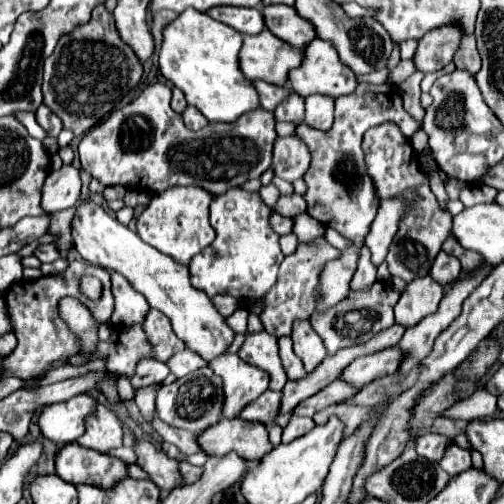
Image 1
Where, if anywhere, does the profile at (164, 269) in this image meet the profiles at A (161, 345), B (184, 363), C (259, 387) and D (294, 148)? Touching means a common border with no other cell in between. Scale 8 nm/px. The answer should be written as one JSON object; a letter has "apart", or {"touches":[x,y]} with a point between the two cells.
{"A":{"touches":[171,325]},"B":{"touches":[197,354]},"C":{"touches":[217,356]},"D":"apart"}

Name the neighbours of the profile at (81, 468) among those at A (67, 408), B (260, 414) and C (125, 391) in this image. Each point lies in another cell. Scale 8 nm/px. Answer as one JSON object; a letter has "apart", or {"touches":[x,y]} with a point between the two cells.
{"A":{"touches":[68,442]},"B":"apart","C":"apart"}

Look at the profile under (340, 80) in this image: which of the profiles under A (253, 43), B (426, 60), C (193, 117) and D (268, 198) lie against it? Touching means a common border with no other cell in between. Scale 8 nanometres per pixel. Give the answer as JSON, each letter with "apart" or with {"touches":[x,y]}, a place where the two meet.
{"A":{"touches":[296,68]},"B":"apart","C":"apart","D":"apart"}

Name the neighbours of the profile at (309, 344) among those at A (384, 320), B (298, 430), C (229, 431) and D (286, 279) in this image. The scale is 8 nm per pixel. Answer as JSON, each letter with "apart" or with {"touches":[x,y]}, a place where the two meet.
{"A":{"touches":[318,335]},"B":"apart","C":"apart","D":{"touches":[294,322]}}

